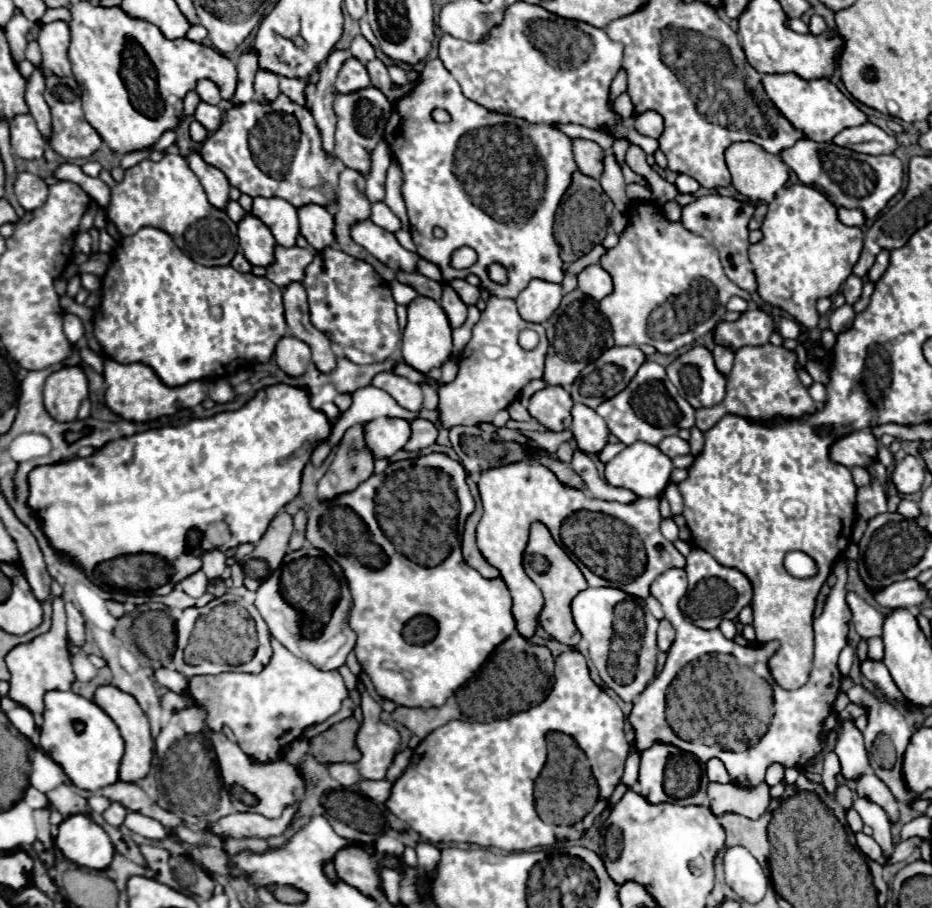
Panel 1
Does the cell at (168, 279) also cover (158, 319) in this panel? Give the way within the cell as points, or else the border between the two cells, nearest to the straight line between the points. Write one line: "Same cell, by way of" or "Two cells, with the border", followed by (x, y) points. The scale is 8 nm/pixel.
Same cell, by way of (159, 271), (148, 298)

